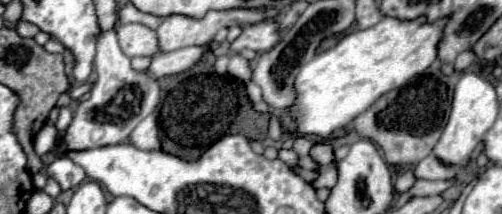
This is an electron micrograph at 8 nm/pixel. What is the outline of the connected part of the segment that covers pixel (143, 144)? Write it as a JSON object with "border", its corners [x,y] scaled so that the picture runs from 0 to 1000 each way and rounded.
{"border":[[[295,542],[287,551],[267,617],[255,636],[255,664],[263,682],[271,682],[275,701],[323,701],[323,664],[315,636],[315,579],[311,579],[311,542]]]}

